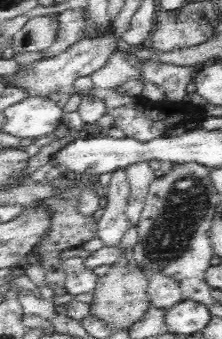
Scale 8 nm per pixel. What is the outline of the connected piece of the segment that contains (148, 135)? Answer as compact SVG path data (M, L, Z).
M95 88L82 91L79 95L96 95L102 97L106 101L108 107L108 114L114 117L115 128L124 131L127 138L134 138L139 142L151 142L152 140L163 138L168 130L173 128L180 128L181 131L185 129L185 125L189 123L196 123L199 127L206 118L206 112L203 107L198 105L191 105L183 100L180 102L169 103L165 100L159 102L152 102L144 99L142 96L130 96L126 94L119 94L114 90L106 90L105 88Z

